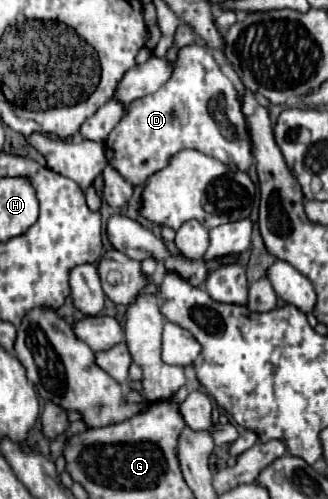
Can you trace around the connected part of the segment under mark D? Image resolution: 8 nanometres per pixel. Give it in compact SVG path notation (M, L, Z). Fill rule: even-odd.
M185 46L177 56L177 72L173 72L169 84L163 84L157 92L129 104L129 116L117 124L105 142L107 162L131 186L145 184L153 172L167 164L173 152L183 148L199 150L231 168L247 172L255 158L241 106L243 94L219 68L215 58L201 46Z

